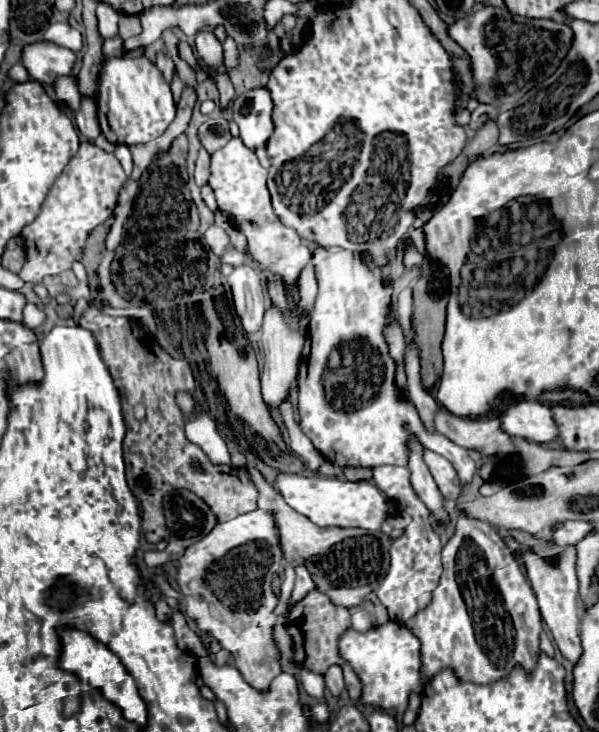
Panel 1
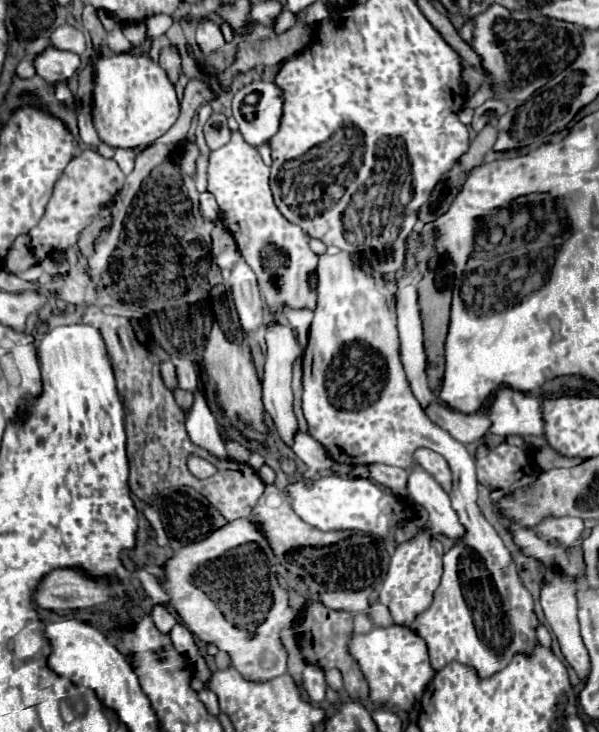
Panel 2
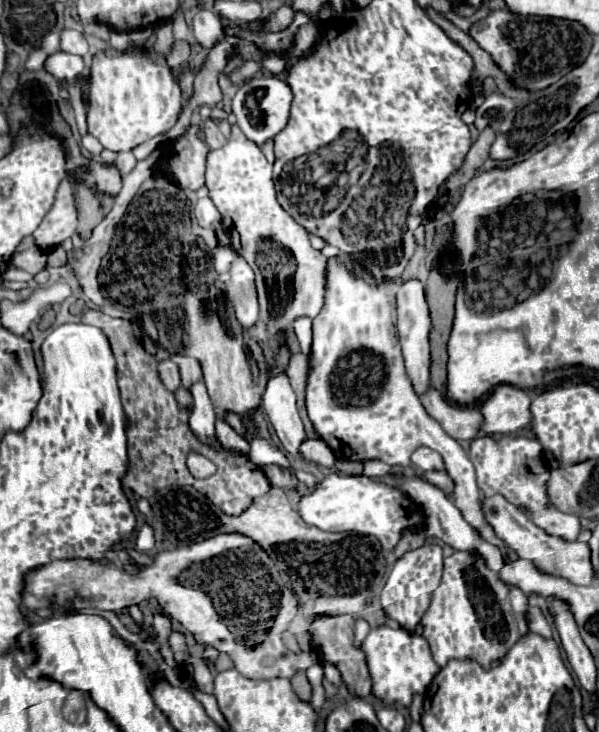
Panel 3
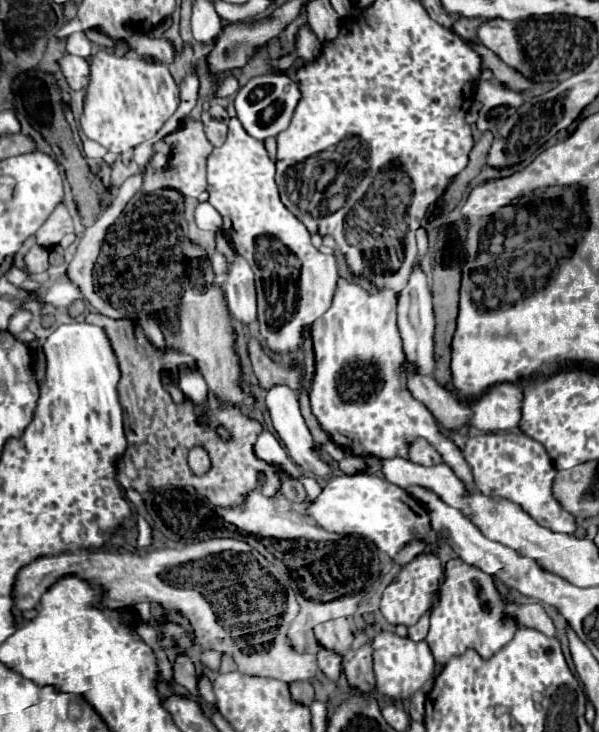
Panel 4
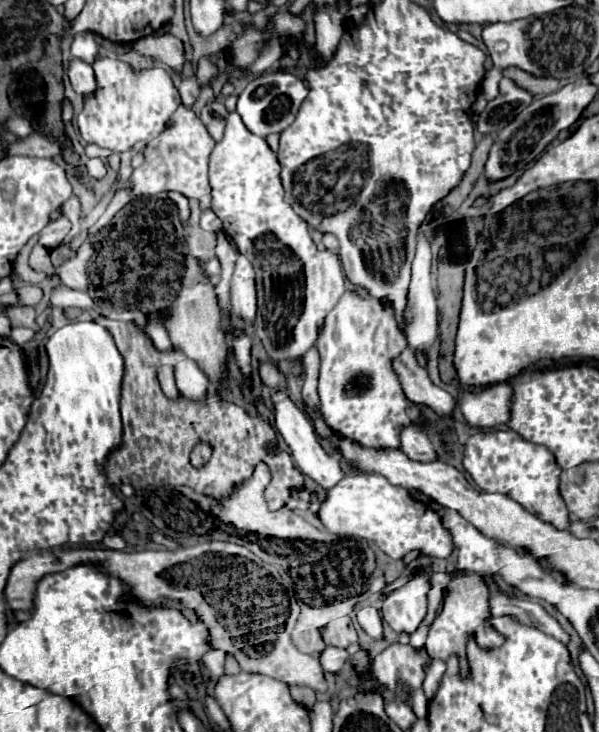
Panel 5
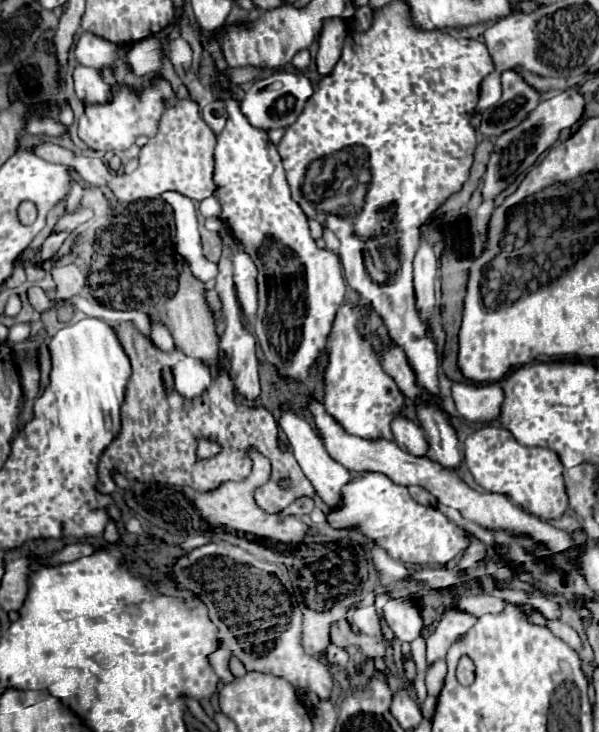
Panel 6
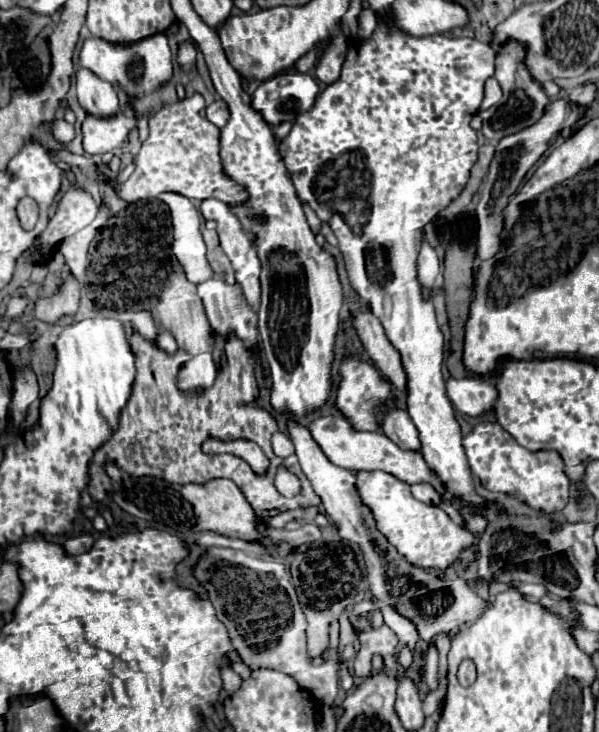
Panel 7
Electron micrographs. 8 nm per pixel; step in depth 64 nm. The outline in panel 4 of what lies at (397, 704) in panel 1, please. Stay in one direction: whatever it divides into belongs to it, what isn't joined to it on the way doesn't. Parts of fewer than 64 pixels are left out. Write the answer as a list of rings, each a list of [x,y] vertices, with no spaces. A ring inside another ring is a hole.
[[[378,632],[374,642],[374,674],[378,692],[390,698],[410,698],[422,684],[434,674],[434,658],[426,642],[412,642],[410,638],[400,638],[394,632]]]

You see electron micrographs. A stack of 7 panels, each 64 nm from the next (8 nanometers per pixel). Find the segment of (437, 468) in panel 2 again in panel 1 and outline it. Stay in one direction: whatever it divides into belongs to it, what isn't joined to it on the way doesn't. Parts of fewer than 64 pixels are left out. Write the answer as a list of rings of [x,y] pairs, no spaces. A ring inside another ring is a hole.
[[[424,450],[422,458],[424,458],[430,474],[434,476],[440,492],[444,496],[452,498],[452,500],[458,500],[458,496],[460,496],[460,482],[458,482],[454,466],[446,458],[442,458],[440,454],[436,454],[432,450]]]

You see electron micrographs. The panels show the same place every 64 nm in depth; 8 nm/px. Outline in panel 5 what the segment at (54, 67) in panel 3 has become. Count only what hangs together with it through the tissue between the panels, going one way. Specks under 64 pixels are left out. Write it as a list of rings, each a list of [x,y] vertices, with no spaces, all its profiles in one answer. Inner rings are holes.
[[[72,60],[70,62],[70,82],[72,82],[72,88],[76,94],[80,96],[90,96],[92,92],[96,92],[96,76],[94,76],[94,70],[90,64],[82,62],[82,60]]]

